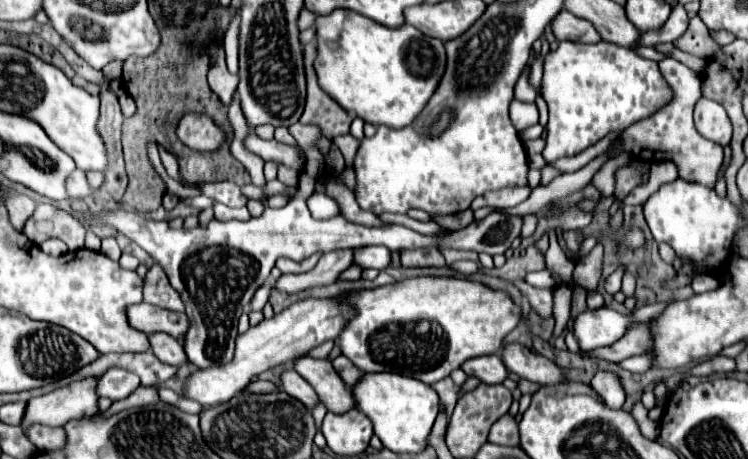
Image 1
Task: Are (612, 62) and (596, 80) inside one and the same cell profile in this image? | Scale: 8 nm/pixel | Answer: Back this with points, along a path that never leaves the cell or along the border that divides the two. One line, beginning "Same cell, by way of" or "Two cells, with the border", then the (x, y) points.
Same cell, by way of (605, 71)

